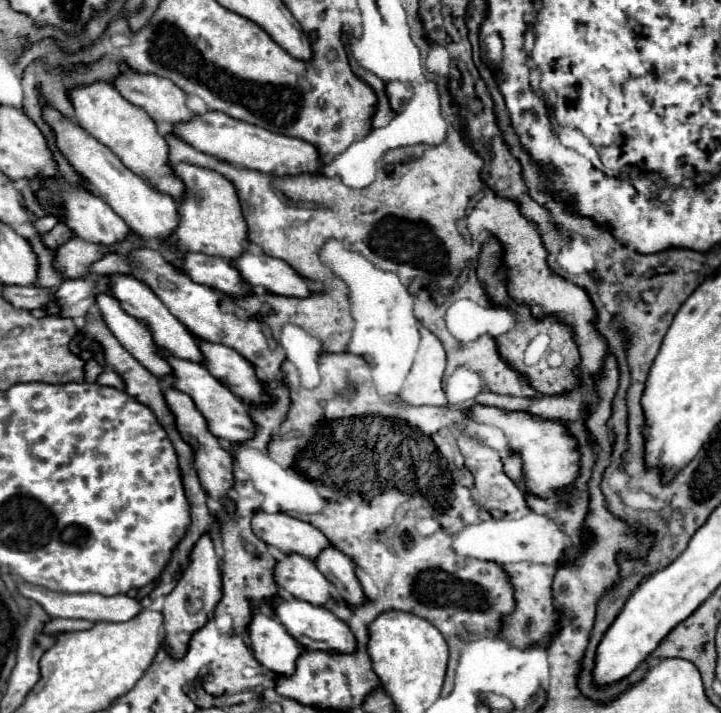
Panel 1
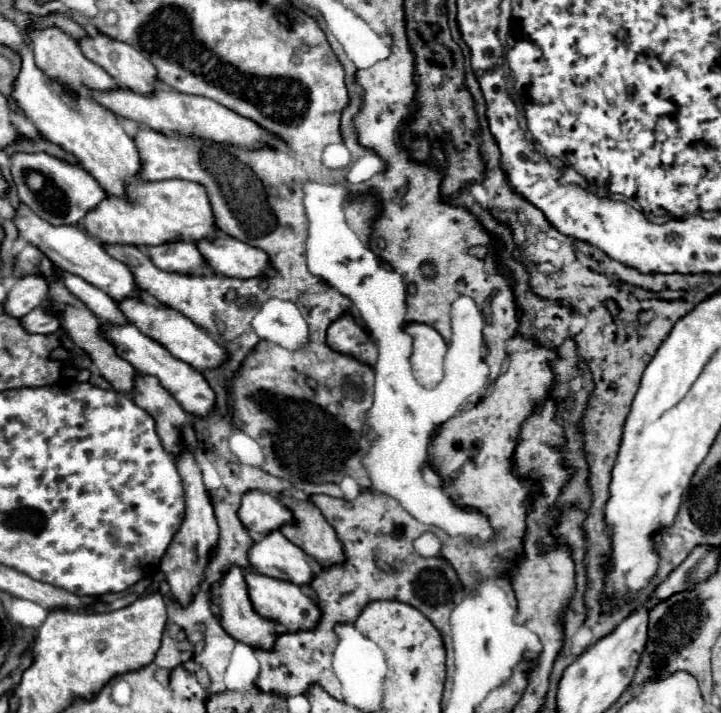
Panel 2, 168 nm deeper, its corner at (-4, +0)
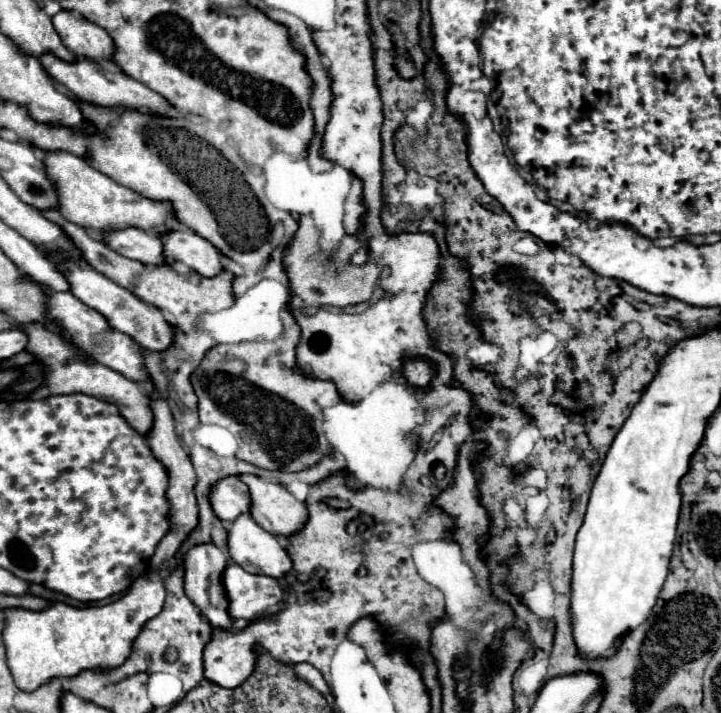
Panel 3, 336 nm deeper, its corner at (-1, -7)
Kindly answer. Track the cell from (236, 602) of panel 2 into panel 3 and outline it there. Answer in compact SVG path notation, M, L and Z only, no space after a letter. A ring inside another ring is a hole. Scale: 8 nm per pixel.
M200 543L186 551L184 557L184 591L192 599L192 603L204 613L212 627L230 629L230 615L228 615L228 599L224 595L224 587L220 587L220 571L224 571L224 563L228 563L226 547L216 543Z

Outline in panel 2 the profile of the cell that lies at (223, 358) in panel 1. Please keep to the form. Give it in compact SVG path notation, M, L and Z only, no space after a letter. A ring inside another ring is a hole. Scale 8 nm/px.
M139 298L123 300L123 302L119 302L119 308L125 314L125 318L131 324L135 324L143 334L147 334L153 340L157 340L159 344L163 344L175 358L187 362L191 368L195 368L199 372L221 368L229 360L229 354L225 352L225 348L221 344L217 344L207 332L203 332L189 318L175 312L173 308L167 308L167 306L155 304L155 302L147 302L147 300L139 300Z

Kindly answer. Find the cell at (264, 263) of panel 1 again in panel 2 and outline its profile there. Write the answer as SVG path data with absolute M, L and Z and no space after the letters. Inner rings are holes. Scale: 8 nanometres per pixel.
M221 234L215 240L201 240L197 248L209 266L223 276L249 280L265 276L271 268L271 260L263 250L243 244L231 236Z

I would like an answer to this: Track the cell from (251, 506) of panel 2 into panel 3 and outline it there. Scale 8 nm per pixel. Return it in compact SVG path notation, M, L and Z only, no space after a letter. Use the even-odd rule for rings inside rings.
M234 475L218 479L210 487L208 499L218 519L226 523L236 519L236 515L248 513L248 487L244 487L244 483Z

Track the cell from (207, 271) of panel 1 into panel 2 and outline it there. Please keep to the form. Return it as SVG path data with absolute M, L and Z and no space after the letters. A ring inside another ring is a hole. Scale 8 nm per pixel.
M171 242L155 248L147 248L149 258L159 270L175 272L175 274L193 274L199 268L209 268L209 262L203 258L195 244L187 242Z

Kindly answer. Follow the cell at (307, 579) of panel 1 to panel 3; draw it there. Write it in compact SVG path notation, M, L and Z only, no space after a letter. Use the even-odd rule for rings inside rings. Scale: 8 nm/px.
M242 513L240 517L236 517L232 521L232 527L228 531L228 553L230 559L244 567L246 571L252 571L256 575L268 575L268 577L284 577L290 569L292 569L292 561L288 559L288 553L284 551L282 543L278 541L278 537L274 537L272 533L264 531L248 513Z

